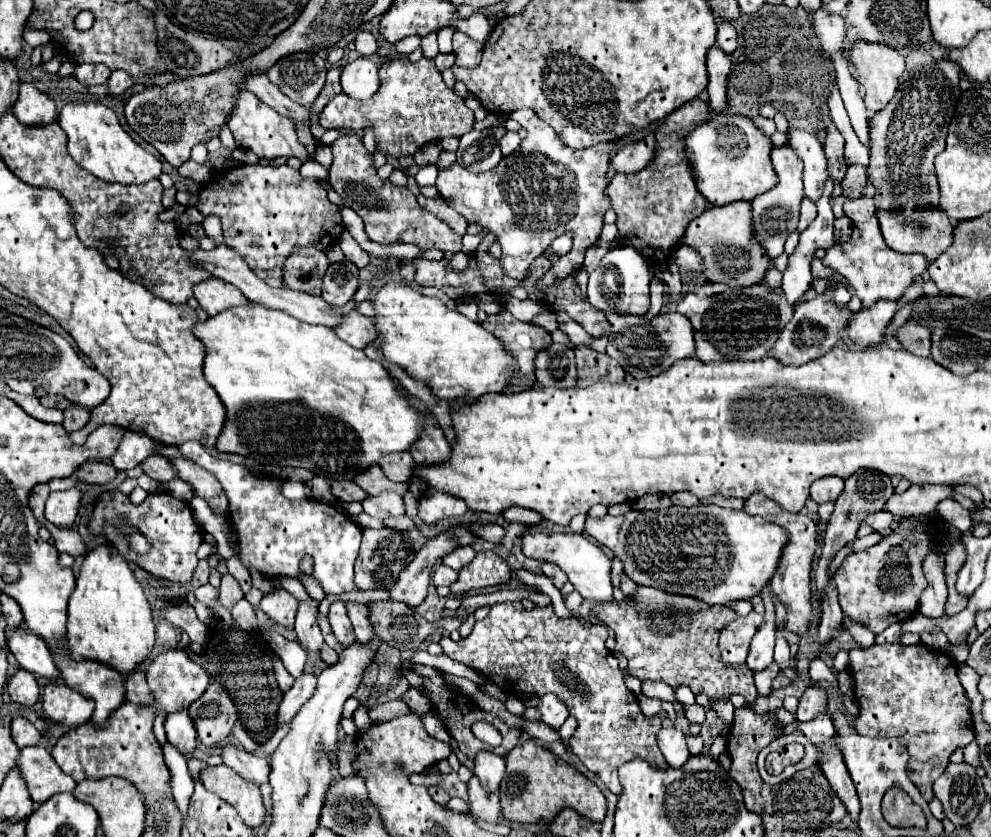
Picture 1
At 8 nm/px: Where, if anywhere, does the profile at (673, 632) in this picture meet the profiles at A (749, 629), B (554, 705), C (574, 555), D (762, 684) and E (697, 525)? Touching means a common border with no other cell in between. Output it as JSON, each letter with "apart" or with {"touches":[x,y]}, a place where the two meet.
{"A":{"touches":[719,646]},"B":"apart","C":{"touches":[605,602]},"D":{"touches":[754,684]},"E":{"touches":[682,594]}}

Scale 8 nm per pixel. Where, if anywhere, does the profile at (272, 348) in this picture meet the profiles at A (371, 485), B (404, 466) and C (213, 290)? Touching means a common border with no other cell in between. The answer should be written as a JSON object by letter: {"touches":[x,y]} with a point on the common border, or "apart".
{"A":{"touches":[364,470]},"B":{"touches":[390,453]},"C":{"touches":[227,308]}}

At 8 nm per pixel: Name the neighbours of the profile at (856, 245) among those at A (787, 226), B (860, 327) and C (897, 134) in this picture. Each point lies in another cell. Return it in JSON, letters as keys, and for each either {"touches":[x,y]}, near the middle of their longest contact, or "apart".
{"A":"apart","B":{"touches":[878,299]},"C":{"touches":[896,250]}}

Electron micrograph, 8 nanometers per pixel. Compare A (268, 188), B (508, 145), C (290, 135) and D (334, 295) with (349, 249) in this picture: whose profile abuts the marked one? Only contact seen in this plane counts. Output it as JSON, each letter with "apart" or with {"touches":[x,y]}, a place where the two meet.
{"A":{"touches":[340,235]},"B":"apart","C":"apart","D":{"touches":[353,263]}}

